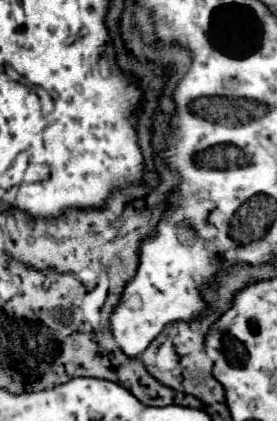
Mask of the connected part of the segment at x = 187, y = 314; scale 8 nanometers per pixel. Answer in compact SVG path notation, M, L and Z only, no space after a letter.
M160 222L158 234L142 242L138 272L126 286L124 298L110 318L110 330L118 346L128 356L138 356L164 330L166 324L200 320L202 314L210 310L210 304L204 298L204 288L218 286L220 274L216 260L220 260L220 254L212 260L202 260L200 244L180 242L180 238L176 238L176 224Z

